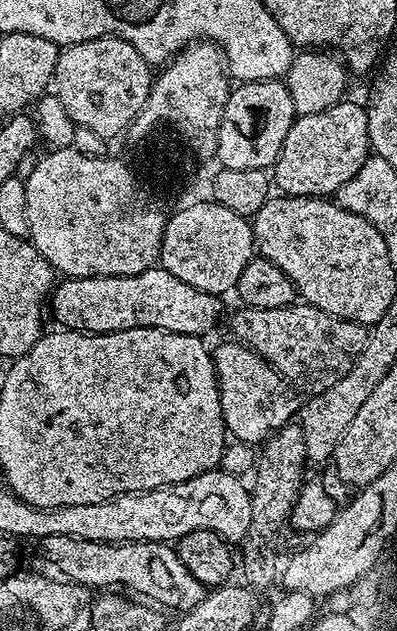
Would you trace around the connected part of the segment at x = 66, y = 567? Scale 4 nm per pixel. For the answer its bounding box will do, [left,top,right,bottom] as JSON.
[39,537,207,613]

